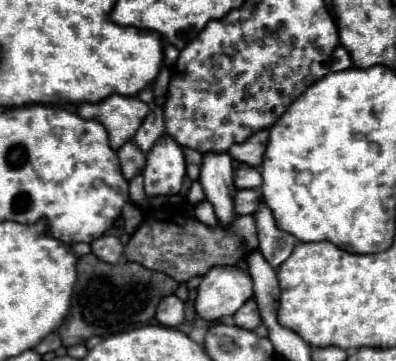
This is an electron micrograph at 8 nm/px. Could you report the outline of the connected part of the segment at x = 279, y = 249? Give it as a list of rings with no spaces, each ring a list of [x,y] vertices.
[[[265,203],[257,205],[255,211],[255,223],[257,223],[257,237],[259,237],[259,251],[269,261],[271,267],[279,267],[297,245],[297,239],[285,231],[281,231],[275,225],[275,219]]]

